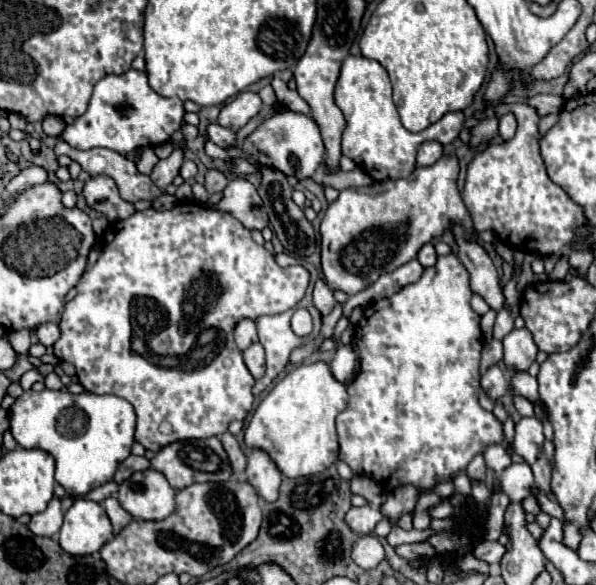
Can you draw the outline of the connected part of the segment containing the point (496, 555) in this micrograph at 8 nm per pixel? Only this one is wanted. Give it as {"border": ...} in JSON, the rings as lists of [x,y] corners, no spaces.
{"border":[[[483,540],[479,546],[475,546],[473,548],[473,554],[477,556],[477,558],[481,558],[481,560],[485,560],[485,562],[497,562],[497,560],[501,560],[501,554],[504,555],[506,552],[506,548],[501,550],[501,544],[497,544],[497,542],[487,542],[487,540]]]}

